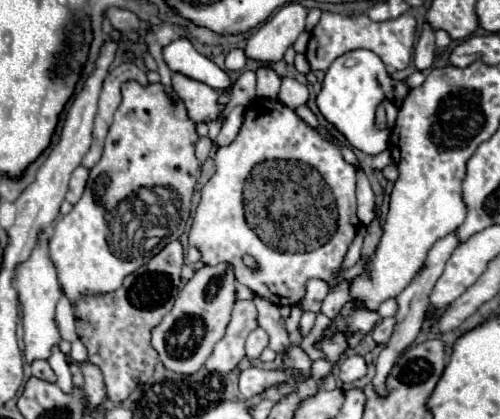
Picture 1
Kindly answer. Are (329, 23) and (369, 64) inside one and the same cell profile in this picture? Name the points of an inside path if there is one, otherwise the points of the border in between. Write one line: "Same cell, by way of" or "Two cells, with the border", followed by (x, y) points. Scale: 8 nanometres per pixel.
Two cells, with the border (326, 71), (328, 71), (328, 68), (336, 58), (343, 56), (346, 52), (359, 49), (371, 50), (374, 54), (377, 54), (390, 71)

